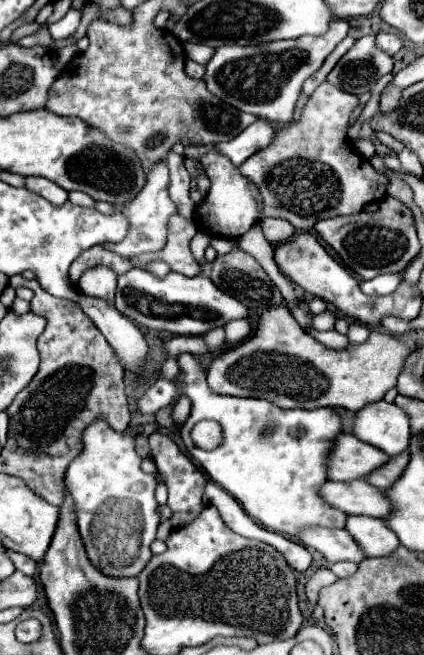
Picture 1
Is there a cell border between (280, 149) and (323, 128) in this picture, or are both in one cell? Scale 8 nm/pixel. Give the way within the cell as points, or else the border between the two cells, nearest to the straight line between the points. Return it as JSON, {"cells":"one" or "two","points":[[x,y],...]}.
{"cells":"one","points":[[325,134]]}

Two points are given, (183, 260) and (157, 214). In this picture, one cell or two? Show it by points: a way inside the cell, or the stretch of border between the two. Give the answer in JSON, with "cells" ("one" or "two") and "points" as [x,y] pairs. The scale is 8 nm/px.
{"cells":"two","points":[[130,258],[139,257],[146,253],[155,253],[163,249],[168,236],[170,217],[177,214]]}

